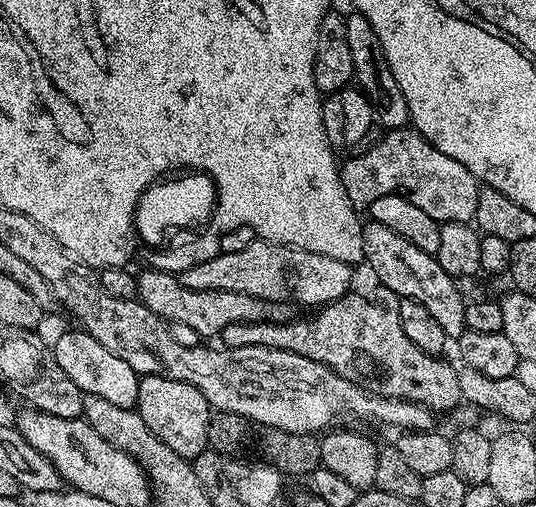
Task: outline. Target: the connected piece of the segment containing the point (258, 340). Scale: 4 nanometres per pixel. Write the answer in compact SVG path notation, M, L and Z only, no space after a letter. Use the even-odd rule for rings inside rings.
M374 286L367 296L357 290L351 290L339 300L333 300L331 304L319 307L315 312L318 312L315 316L302 316L299 320L291 318L280 321L232 322L232 326L224 326L224 330L220 333L220 340L227 348L268 346L272 350L288 350L292 354L312 358L328 366L345 380L358 384L371 396L411 400L417 404L423 404L435 414L441 414L463 403L458 381L459 369L445 364L445 359L429 356L424 354L424 350L412 346L408 334L404 334L404 326L400 326L400 297L392 290Z

